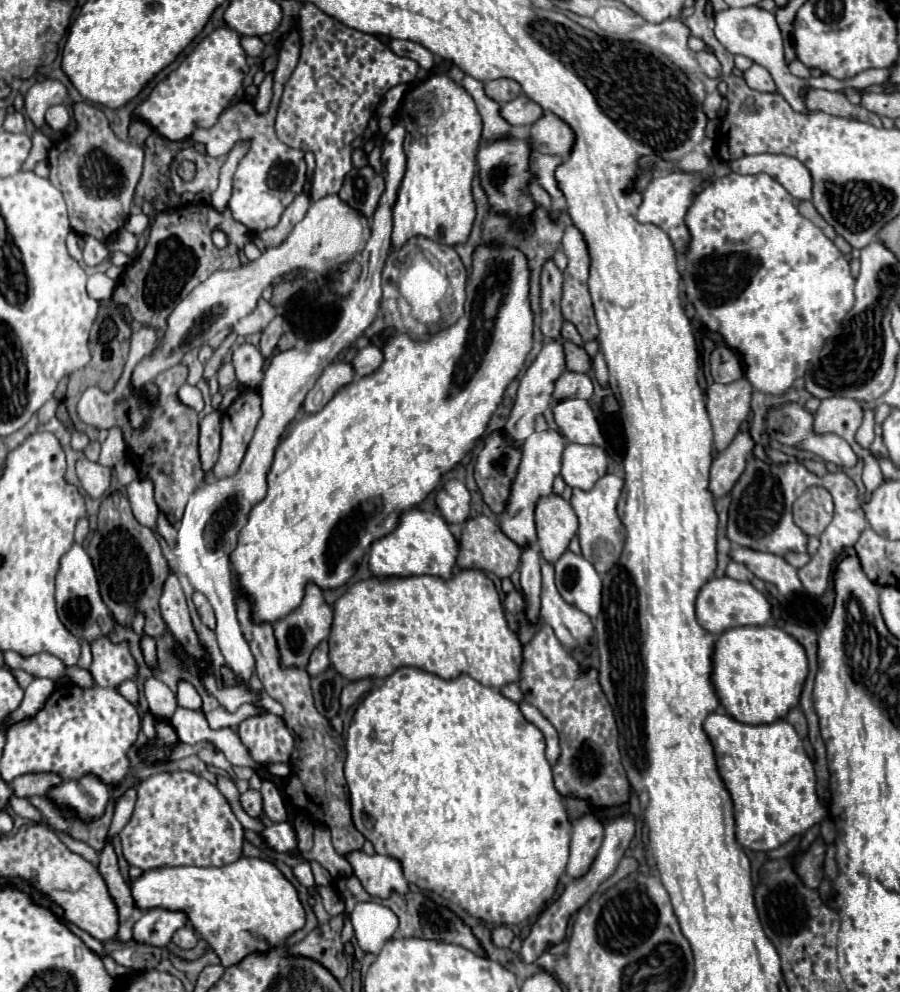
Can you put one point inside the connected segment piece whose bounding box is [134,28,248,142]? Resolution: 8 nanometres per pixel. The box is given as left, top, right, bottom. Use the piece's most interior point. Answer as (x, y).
(199, 90)

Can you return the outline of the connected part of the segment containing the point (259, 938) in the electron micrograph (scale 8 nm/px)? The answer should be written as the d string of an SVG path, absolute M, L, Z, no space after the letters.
M238 858L222 868L162 866L130 880L130 892L138 910L164 908L188 916L194 932L218 954L222 966L238 964L244 956L282 944L306 922L296 888L282 872L262 858Z

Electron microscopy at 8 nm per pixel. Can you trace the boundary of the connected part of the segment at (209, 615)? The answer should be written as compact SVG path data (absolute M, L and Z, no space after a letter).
M194 592L194 604L196 604L196 610L200 614L200 620L202 624L206 624L210 630L216 628L216 618L214 618L214 610L210 606L210 602L204 598L204 594L200 592Z

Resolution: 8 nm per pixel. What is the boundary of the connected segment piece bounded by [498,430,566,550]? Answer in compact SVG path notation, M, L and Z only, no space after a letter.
M544 430L534 432L528 436L528 442L522 446L522 458L520 458L520 470L516 472L516 482L512 482L512 494L508 496L508 506L498 514L500 530L516 542L522 550L536 544L536 530L534 530L534 506L540 496L552 494L552 482L560 474L560 456L566 446L566 440L560 432Z

